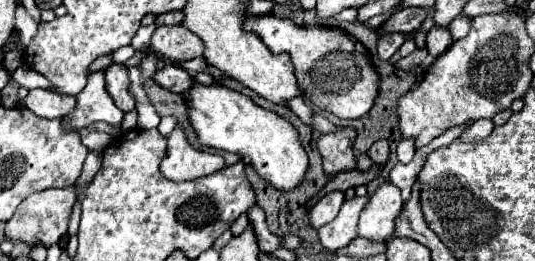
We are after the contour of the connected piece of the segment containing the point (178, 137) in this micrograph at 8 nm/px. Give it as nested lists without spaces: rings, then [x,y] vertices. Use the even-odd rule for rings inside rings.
[[[175,127],[167,139],[167,155],[161,163],[161,173],[171,181],[193,181],[223,169],[223,157],[203,153],[189,145],[183,127]]]

